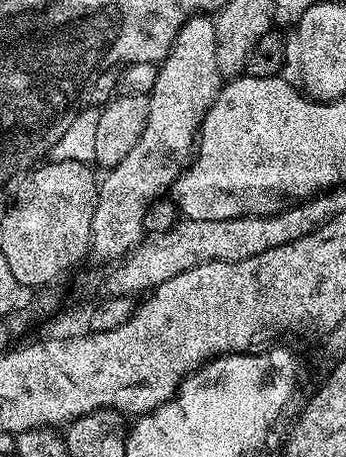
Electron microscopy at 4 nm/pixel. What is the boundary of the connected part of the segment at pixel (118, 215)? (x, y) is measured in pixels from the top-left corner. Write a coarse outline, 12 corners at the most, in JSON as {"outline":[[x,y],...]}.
{"outline":[[216,22],[159,62],[142,135],[98,185],[91,252],[115,262],[192,164],[222,88]]}

